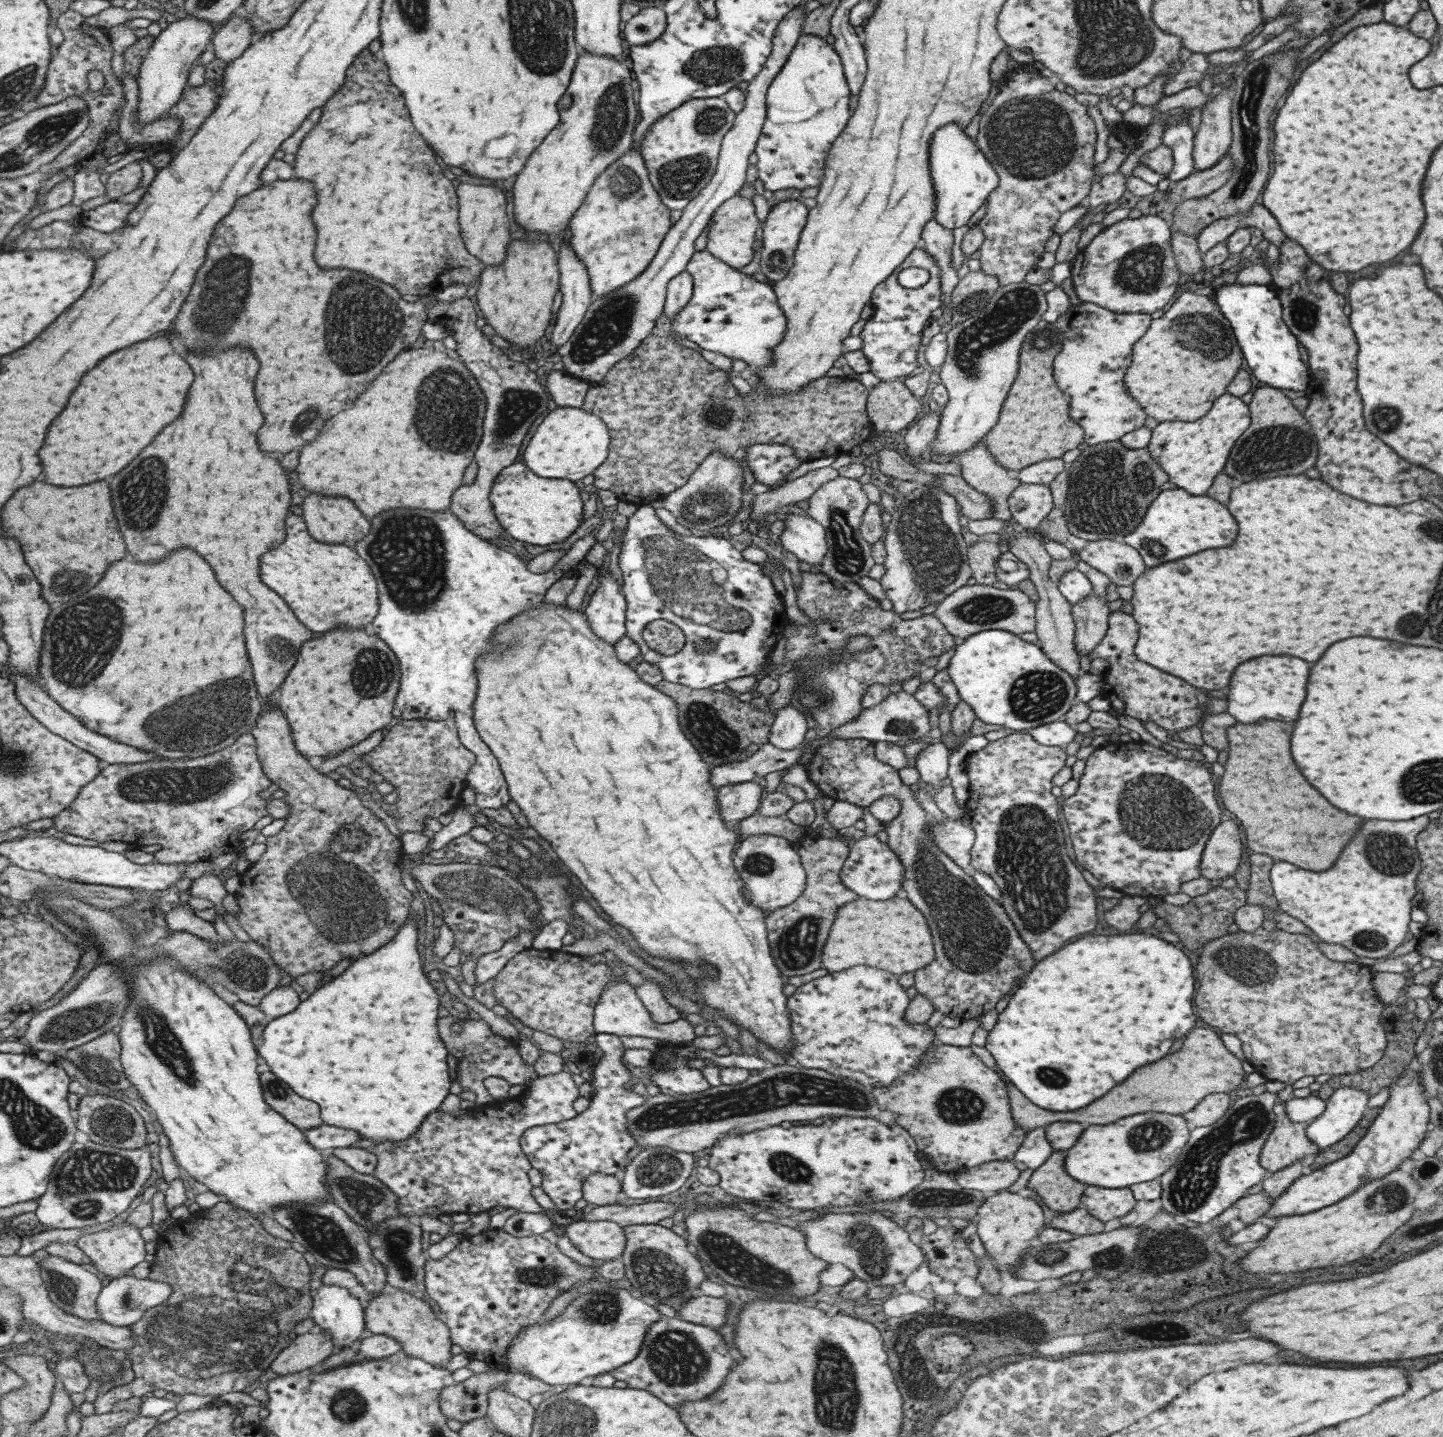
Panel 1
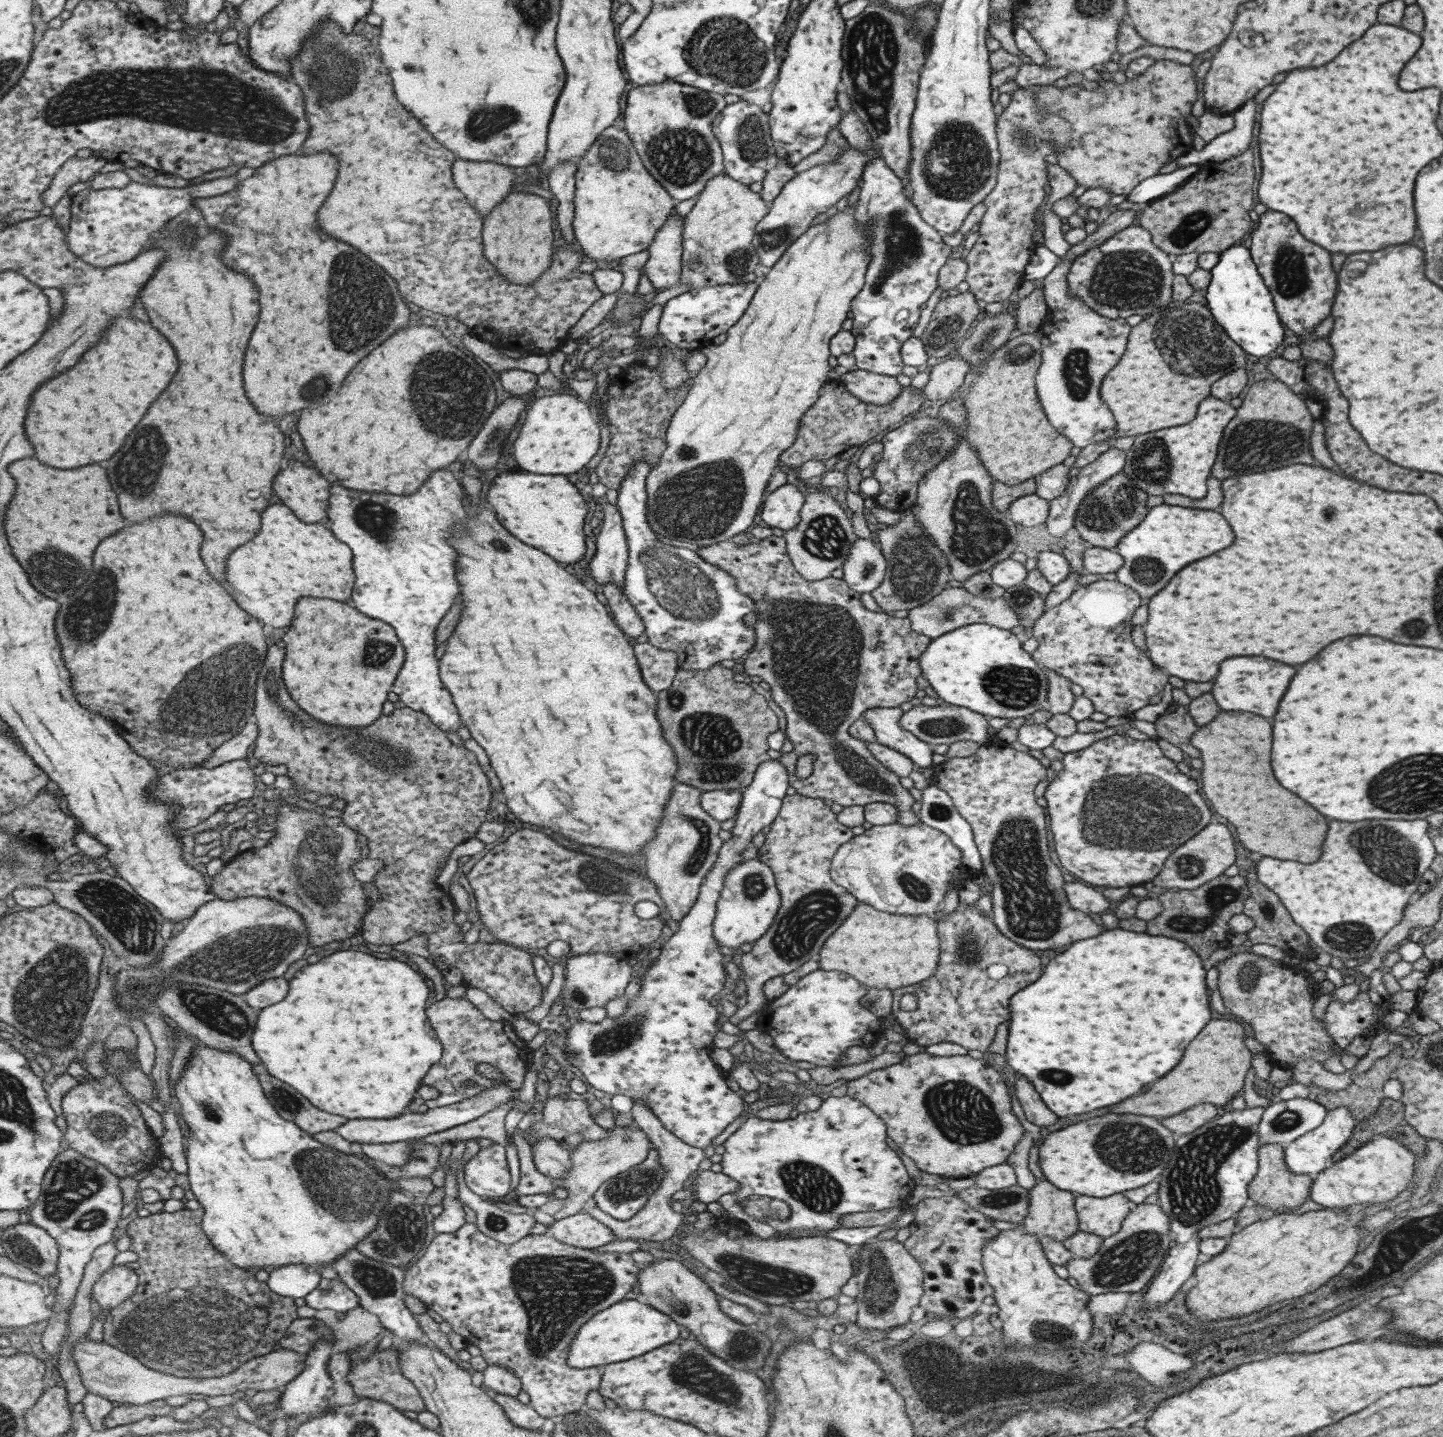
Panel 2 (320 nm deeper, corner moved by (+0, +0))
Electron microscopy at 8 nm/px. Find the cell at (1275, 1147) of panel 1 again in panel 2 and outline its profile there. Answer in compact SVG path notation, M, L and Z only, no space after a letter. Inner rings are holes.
M1281 1144L1260 1145L1257 1156L1258 1167L1246 1190L1249 1203L1255 1206L1266 1206L1272 1214L1274 1214L1273 1210L1277 1210L1277 1208L1299 1208L1308 1199L1312 1186L1310 1175L1293 1174L1287 1170Z

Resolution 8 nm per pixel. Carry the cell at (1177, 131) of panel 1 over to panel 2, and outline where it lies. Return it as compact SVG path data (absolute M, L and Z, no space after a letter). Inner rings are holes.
M1190 164L1183 168L1175 169L1169 173L1156 174L1149 178L1144 178L1138 185L1135 185L1127 194L1125 200L1133 202L1135 206L1148 204L1154 199L1159 199L1178 186L1181 186L1190 176L1199 171L1197 165Z

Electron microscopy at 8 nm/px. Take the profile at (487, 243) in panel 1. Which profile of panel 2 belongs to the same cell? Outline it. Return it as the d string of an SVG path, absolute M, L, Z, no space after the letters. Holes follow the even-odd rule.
M455 158L450 173L453 184L481 218L485 218L511 192L515 184L515 174L511 167L491 161Z

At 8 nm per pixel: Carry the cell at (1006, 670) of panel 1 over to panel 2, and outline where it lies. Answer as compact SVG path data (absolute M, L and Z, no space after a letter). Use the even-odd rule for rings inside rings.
M975 623L959 626L932 638L919 655L920 675L927 680L939 700L947 705L960 706L982 714L986 718L1027 718L1035 710L1046 708L1048 680L1044 668L1021 649L1019 639L1009 630L990 624Z

